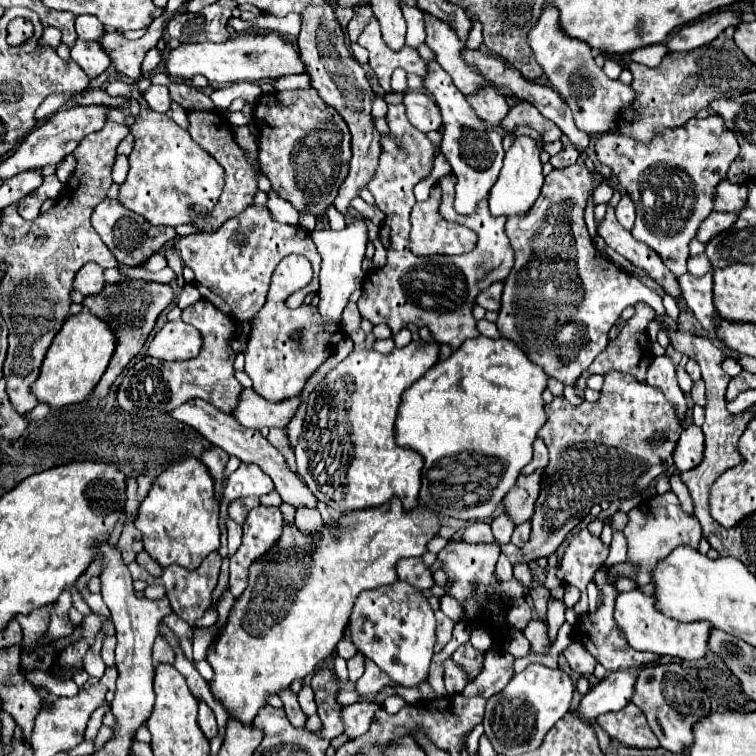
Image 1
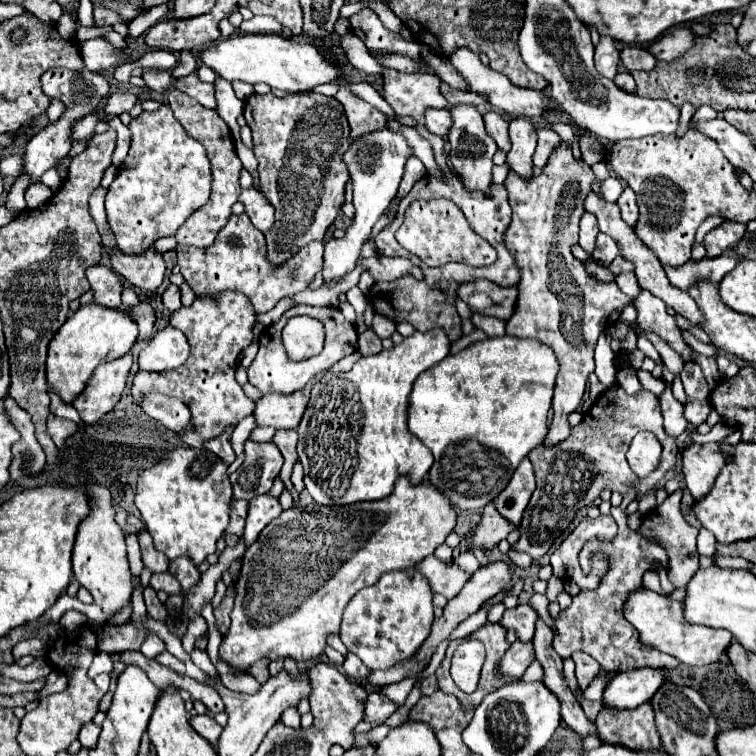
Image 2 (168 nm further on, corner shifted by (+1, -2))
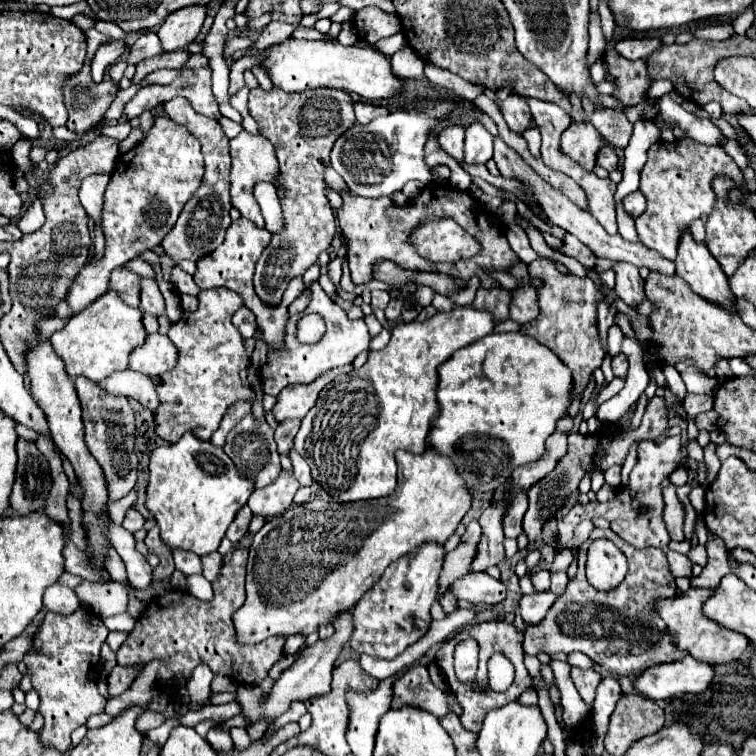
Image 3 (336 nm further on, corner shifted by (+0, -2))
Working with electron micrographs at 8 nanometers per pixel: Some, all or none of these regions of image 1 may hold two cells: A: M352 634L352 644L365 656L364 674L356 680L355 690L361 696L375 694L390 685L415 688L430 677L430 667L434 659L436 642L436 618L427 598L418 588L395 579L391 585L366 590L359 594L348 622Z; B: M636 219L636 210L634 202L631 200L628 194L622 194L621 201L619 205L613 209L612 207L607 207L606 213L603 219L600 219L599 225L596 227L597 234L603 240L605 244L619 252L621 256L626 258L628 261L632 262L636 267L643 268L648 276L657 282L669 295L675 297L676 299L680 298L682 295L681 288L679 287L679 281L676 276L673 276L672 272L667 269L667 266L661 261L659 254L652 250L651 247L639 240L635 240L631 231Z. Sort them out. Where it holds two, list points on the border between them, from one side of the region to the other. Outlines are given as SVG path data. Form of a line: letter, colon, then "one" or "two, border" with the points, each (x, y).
A: two, border (365, 657), (369, 658), (396, 684)
B: two, border (615, 209), (616, 219), (625, 229), (629, 230)

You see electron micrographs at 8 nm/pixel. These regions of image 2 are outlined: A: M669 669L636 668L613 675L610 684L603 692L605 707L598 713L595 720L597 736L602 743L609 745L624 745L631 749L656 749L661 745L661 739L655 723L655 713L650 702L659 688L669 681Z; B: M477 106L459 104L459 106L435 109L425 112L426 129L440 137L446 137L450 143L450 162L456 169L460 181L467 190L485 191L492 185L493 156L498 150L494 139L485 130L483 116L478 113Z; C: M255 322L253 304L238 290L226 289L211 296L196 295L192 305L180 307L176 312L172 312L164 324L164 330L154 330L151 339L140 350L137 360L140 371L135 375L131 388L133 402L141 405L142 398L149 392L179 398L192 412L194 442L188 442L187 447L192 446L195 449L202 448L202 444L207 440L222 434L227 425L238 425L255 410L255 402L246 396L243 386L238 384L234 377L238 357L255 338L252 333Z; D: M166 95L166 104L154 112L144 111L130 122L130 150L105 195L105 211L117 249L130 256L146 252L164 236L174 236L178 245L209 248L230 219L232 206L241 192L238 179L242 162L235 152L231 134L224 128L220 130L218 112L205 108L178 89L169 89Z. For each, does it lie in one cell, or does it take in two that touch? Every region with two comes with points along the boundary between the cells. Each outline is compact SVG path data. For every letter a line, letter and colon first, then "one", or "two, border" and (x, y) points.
A: two, border (649, 702), (646, 701), (632, 708), (605, 707)
B: two, border (450, 108), (452, 122), (446, 137)
C: two, border (166, 324), (178, 329), (187, 340), (190, 349), (186, 361), (174, 369), (140, 371)
D: two, border (166, 103), (183, 129), (205, 150), (210, 171), (209, 197), (181, 224), (174, 235)

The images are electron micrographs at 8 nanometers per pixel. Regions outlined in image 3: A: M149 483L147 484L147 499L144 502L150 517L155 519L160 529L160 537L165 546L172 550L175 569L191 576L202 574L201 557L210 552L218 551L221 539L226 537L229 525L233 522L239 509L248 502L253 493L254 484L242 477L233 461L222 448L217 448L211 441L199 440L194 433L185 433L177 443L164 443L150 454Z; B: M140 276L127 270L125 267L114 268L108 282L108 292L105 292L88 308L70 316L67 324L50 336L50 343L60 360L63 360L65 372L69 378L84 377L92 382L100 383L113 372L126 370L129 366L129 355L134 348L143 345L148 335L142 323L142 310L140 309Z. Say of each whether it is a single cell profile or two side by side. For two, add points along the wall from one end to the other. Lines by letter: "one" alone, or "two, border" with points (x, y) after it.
A: two, border (172, 551), (176, 548), (187, 549), (201, 556)
B: two, border (108, 290), (112, 289), (128, 305), (139, 307)

